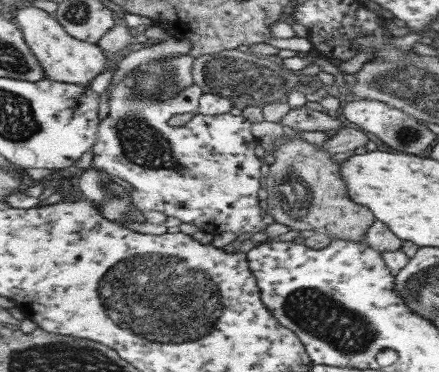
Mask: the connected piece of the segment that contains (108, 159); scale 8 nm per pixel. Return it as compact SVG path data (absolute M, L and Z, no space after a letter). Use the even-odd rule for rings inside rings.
M145 65L139 66L126 74L108 92L109 113L100 122L98 142L93 148L93 163L91 168L105 170L117 176L134 187L129 191L133 195L134 203L141 210L158 210L166 216L178 218L182 222L189 222L207 232L219 230L223 224L227 232L240 234L242 232L261 232L264 230L261 220L261 204L259 204L259 190L261 184L261 160L255 154L257 138L251 134L250 119L243 114L221 114L211 116L200 110L200 98L204 93L202 87L195 84L187 86L175 98L143 98L137 94L139 79L145 75ZM175 114L193 114L188 124L169 126L169 120Z

